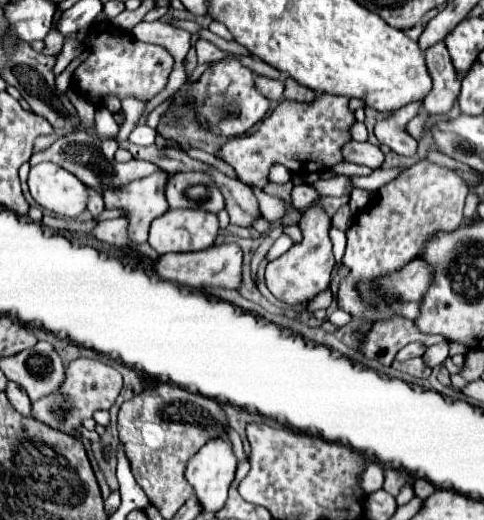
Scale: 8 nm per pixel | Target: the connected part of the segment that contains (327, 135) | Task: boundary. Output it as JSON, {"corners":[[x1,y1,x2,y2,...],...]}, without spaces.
{"corners":[[322,94,312,104,284,100,270,116,264,118,254,134,228,140,216,152,216,158,230,164,242,184,264,190,270,182,268,172,274,164,286,166,292,174,310,174,330,170,332,166,344,162,342,148,352,142,350,128,354,122,356,118,348,110,348,98,344,96]]}

